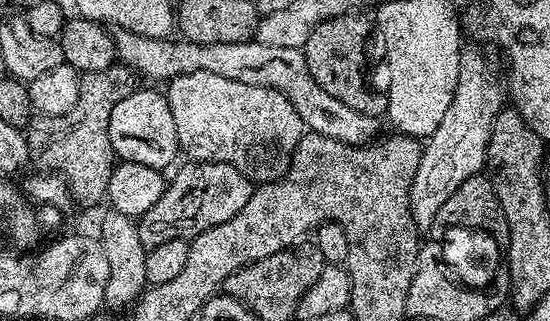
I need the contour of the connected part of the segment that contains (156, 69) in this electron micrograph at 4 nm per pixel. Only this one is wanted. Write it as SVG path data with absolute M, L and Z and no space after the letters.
M114 27L114 54L123 64L131 67L139 76L171 81L178 75L197 71L216 73L232 81L248 86L270 87L287 97L300 115L305 126L313 134L335 138L349 147L360 147L377 140L383 134L382 119L376 115L361 115L356 109L348 109L342 101L336 101L312 77L308 69L306 53L302 47L285 48L262 44L257 41L244 43L190 43L181 37L153 39L140 33L132 33L123 27Z

